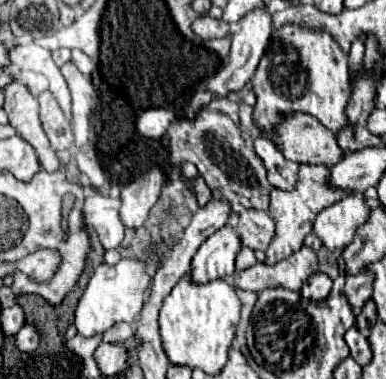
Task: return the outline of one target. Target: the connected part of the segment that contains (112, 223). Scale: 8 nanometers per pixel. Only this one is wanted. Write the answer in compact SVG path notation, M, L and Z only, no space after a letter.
M87 189L83 219L87 227L93 227L105 249L115 249L123 239L123 223L119 219L119 199L109 199L95 189Z

